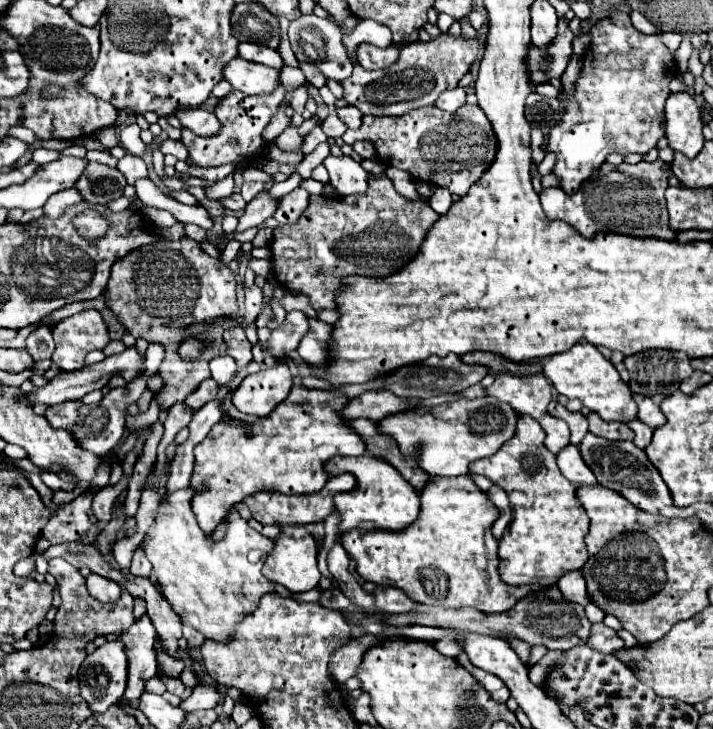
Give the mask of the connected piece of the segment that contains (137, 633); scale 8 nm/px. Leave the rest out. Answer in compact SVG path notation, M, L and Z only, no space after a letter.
M144 615L138 619L126 633L118 637L128 655L128 687L124 693L124 701L132 707L138 709L138 701L142 693L146 691L146 681L156 675L156 653L154 653L154 625L152 621Z

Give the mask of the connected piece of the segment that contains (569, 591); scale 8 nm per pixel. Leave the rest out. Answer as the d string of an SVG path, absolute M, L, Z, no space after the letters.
M570 571L570 573L564 573L556 587L562 591L562 595L566 597L566 601L574 601L578 605L588 605L590 597L586 593L586 581L582 577L580 571Z

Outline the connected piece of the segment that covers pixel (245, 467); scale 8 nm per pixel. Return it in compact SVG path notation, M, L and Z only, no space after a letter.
M294 385L286 401L282 401L266 419L252 423L252 437L246 437L244 429L234 423L216 423L206 439L194 447L196 463L190 479L190 487L194 489L192 509L198 519L200 529L206 535L212 535L218 523L226 517L232 505L240 503L248 495L258 491L272 491L284 495L312 495L318 493L326 485L326 473L322 465L334 455L364 455L366 447L360 437L344 425L344 419L338 415L338 409L350 401L342 393L330 393L320 389L306 389L304 385Z

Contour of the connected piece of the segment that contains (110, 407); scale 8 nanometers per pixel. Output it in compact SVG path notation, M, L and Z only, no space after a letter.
M150 345L148 349L146 349L146 361L144 361L144 373L140 375L140 377L136 377L136 379L132 379L130 383L126 383L124 387L116 387L116 389L110 389L104 397L102 397L102 401L100 403L94 403L94 405L82 405L82 409L80 409L80 415L78 415L78 421L76 421L76 425L74 425L74 429L70 431L72 435L74 435L74 439L84 447L84 449L88 449L88 451L92 451L94 455L98 455L98 457L104 457L108 451L112 451L118 443L120 443L120 439L124 437L124 425L126 425L126 409L130 407L130 405L134 405L138 399L140 399L140 395L148 389L148 379L154 375L154 373L158 373L158 365L164 361L164 349L162 349L162 345Z

